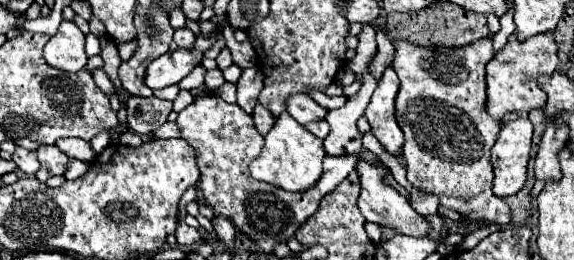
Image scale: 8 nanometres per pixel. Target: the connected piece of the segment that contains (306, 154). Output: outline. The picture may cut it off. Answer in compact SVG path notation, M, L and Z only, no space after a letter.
M283 111L271 131L265 135L265 147L261 149L259 157L251 161L249 171L253 179L277 185L287 191L305 191L317 183L321 177L321 161L325 157L323 139L315 137L303 125L299 125L287 111Z

